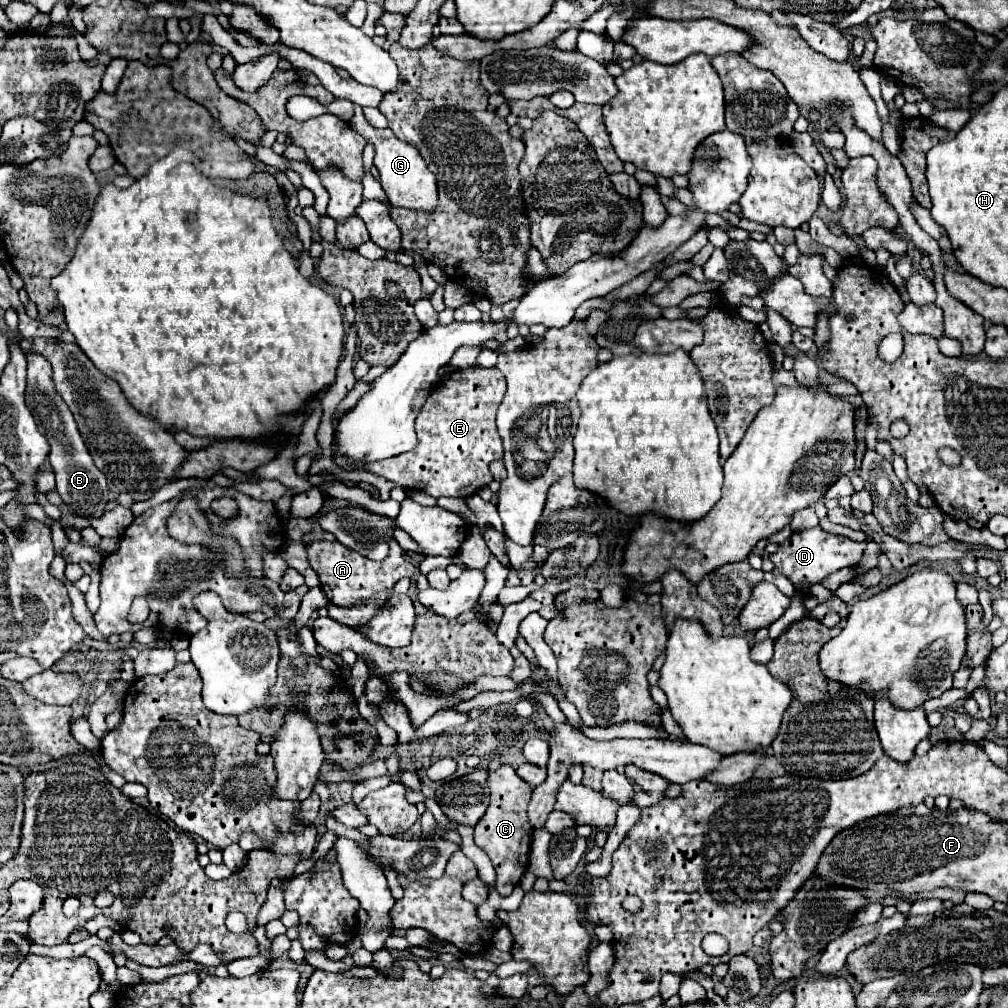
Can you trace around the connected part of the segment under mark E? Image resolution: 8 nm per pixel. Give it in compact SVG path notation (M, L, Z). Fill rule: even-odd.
M471 366L463 370L455 370L449 374L447 380L441 380L427 396L425 404L421 406L421 412L415 422L417 430L417 446L411 452L399 454L397 458L387 458L381 462L351 462L345 458L345 454L339 454L337 444L331 444L333 450L333 462L343 468L343 470L367 470L375 476L383 476L395 486L401 486L405 490L421 490L433 498L441 496L459 496L459 498L469 498L477 494L483 486L493 482L493 476L489 472L489 464L493 460L499 460L503 456L503 444L495 426L495 414L497 408L503 400L505 394L505 376L497 366L493 368L481 368L481 366Z

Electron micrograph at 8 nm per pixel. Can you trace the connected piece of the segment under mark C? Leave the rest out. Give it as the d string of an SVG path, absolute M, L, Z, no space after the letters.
M501 766L495 772L489 772L489 790L491 790L491 804L475 826L475 844L485 850L491 858L495 872L497 872L497 892L501 896L509 896L513 888L519 884L523 872L529 864L529 848L531 848L531 834L533 826L529 826L527 806L531 798L531 786L523 782L511 766Z

